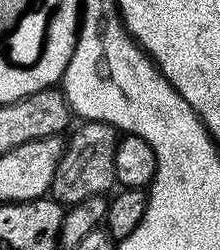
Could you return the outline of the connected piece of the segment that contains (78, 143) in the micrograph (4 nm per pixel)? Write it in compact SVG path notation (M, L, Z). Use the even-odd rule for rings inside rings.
M97 119L82 121L79 126L78 130L75 128L69 134L70 141L68 137L62 150L62 158L56 167L56 175L50 184L49 196L59 201L63 207L75 205L89 197L109 194L116 185L114 176L119 130L109 123L100 123Z

